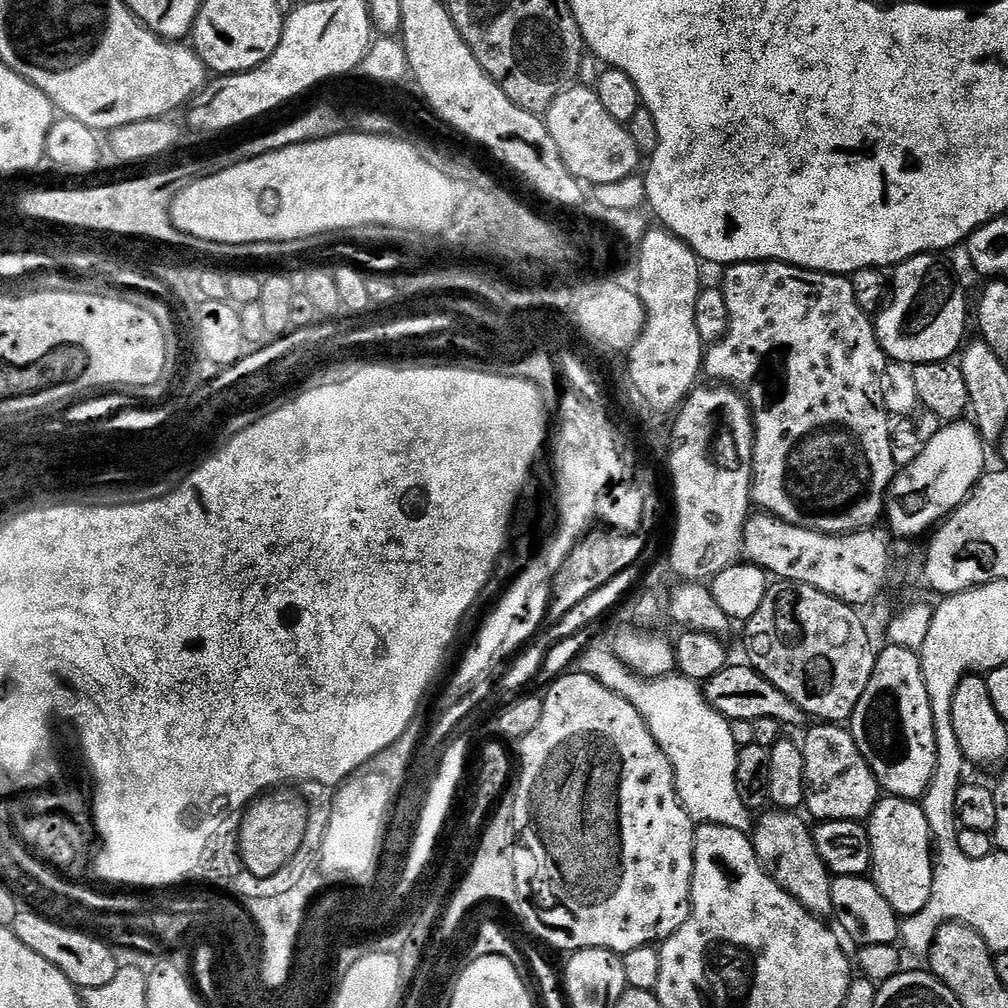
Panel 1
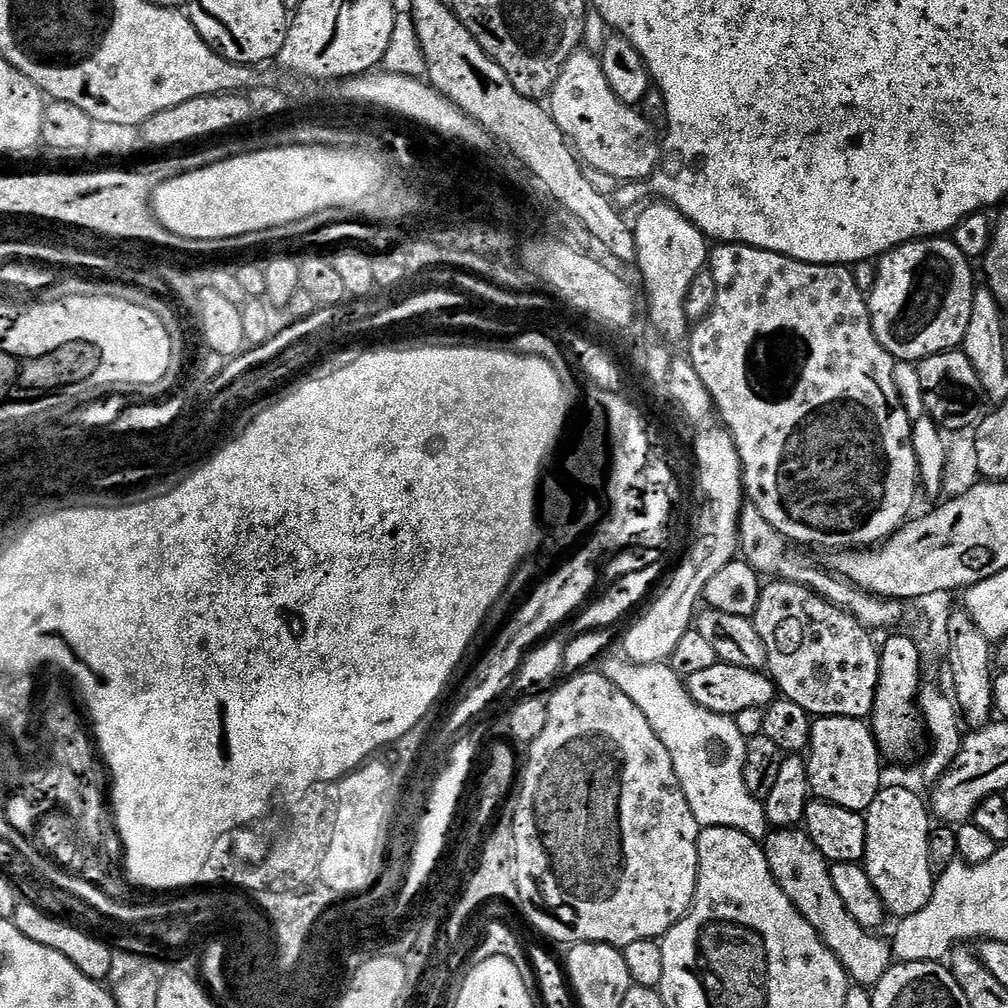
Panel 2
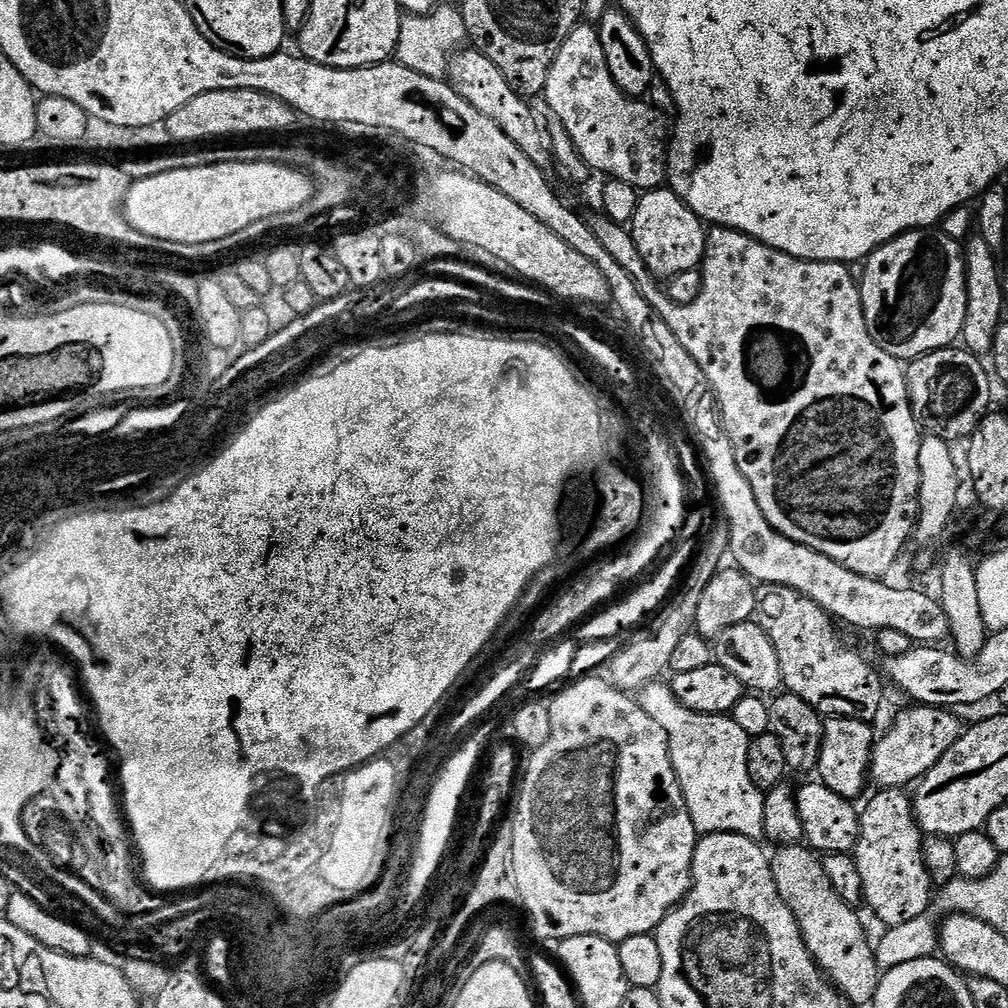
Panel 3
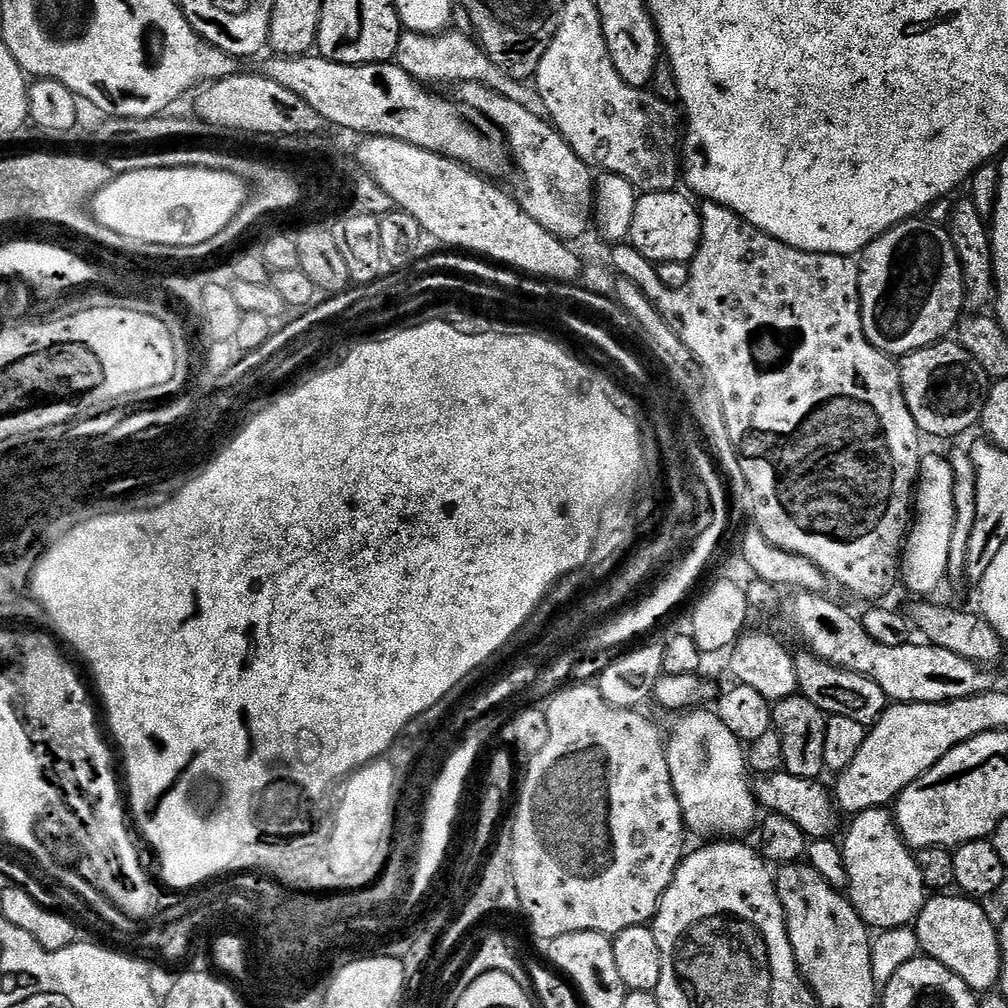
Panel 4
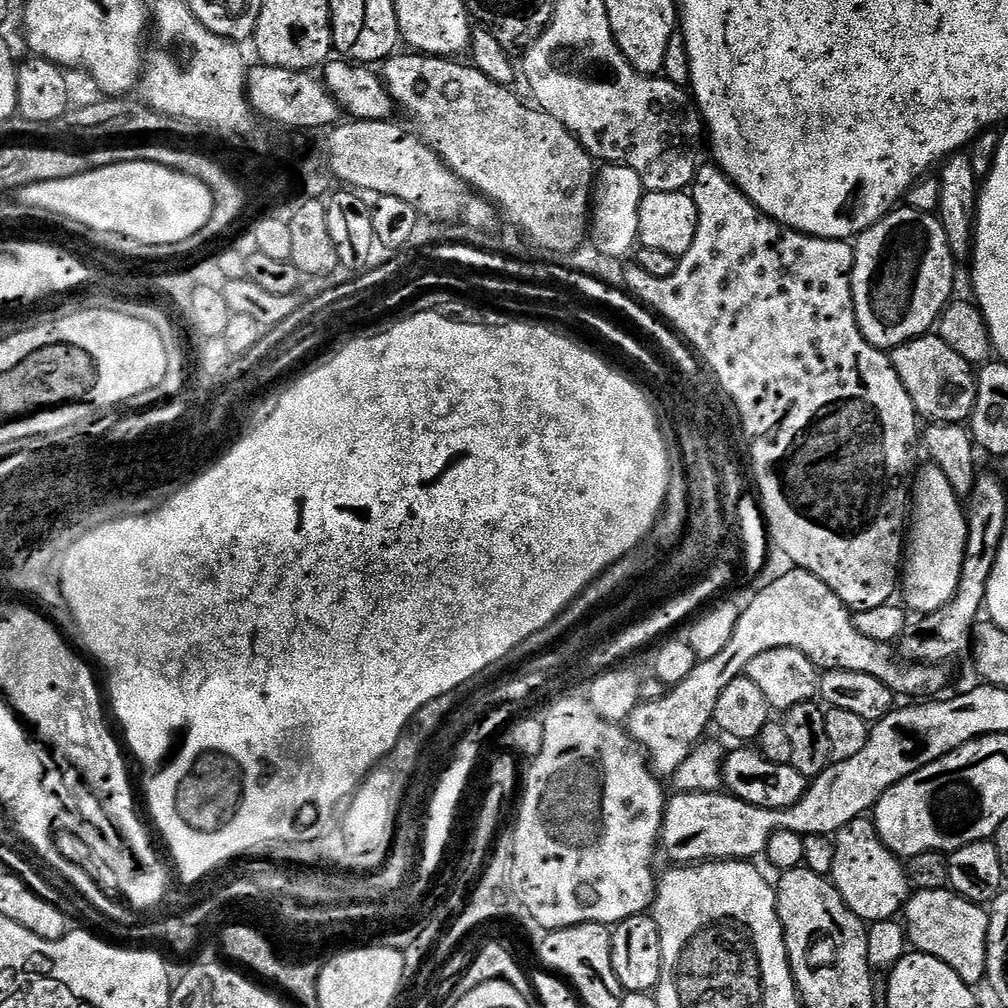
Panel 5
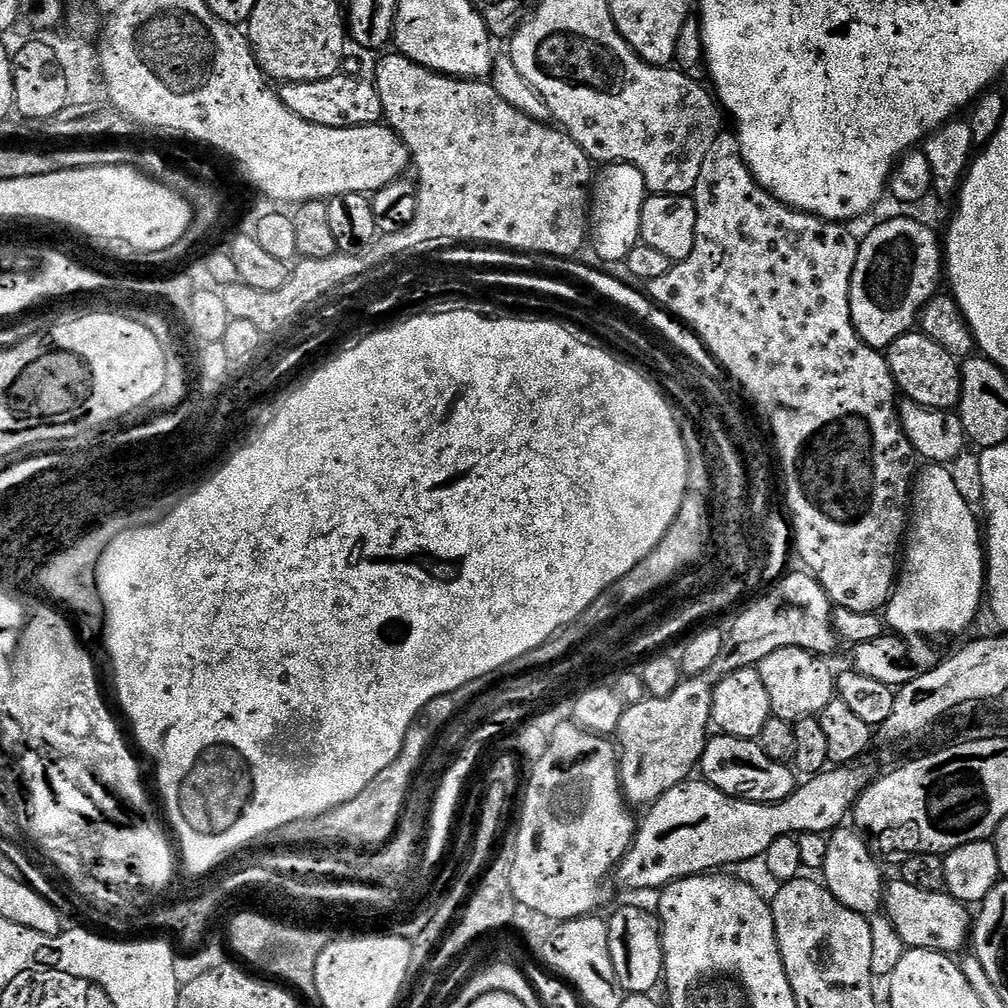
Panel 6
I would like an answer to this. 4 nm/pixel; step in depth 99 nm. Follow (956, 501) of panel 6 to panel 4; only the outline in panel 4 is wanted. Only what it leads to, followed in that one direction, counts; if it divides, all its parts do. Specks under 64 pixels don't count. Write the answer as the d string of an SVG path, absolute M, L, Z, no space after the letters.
M925 455L920 462L920 475L914 489L914 519L911 521L908 535L902 549L902 559L898 573L902 584L912 592L917 592L920 598L928 598L932 591L948 576L948 563L950 562L950 540L954 538L954 474L952 462L947 455Z

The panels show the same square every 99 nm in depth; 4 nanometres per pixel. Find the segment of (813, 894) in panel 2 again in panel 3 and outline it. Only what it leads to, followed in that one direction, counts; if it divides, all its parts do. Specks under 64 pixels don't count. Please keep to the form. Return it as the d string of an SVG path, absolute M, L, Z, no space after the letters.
M803 843L785 844L775 849L771 857L774 882L782 902L794 914L802 938L816 960L820 971L831 980L836 991L852 1004L871 1005L880 985L881 971L876 965L873 941L868 941L857 909L838 898L838 890L826 878L824 861Z

